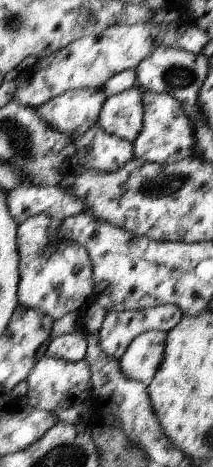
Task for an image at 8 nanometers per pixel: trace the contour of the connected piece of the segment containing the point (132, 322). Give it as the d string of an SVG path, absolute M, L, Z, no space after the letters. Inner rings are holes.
M164 304L138 311L107 312L99 335L105 354L119 360L135 337L150 331L168 332L184 316L178 305Z

